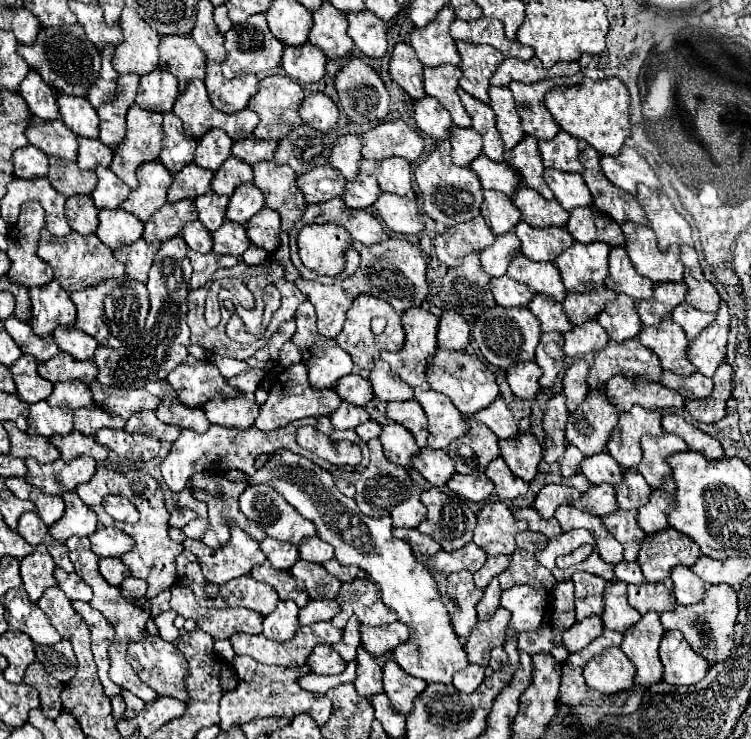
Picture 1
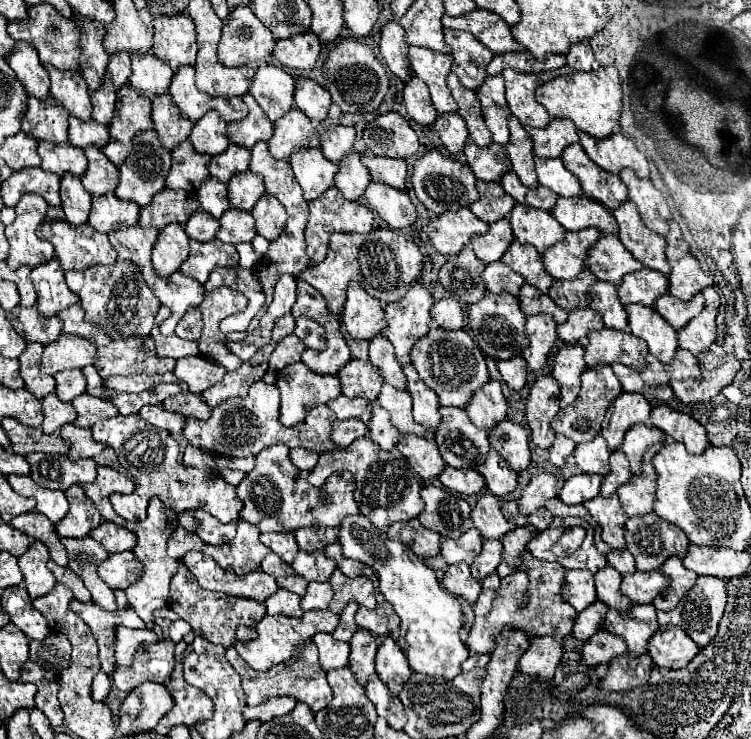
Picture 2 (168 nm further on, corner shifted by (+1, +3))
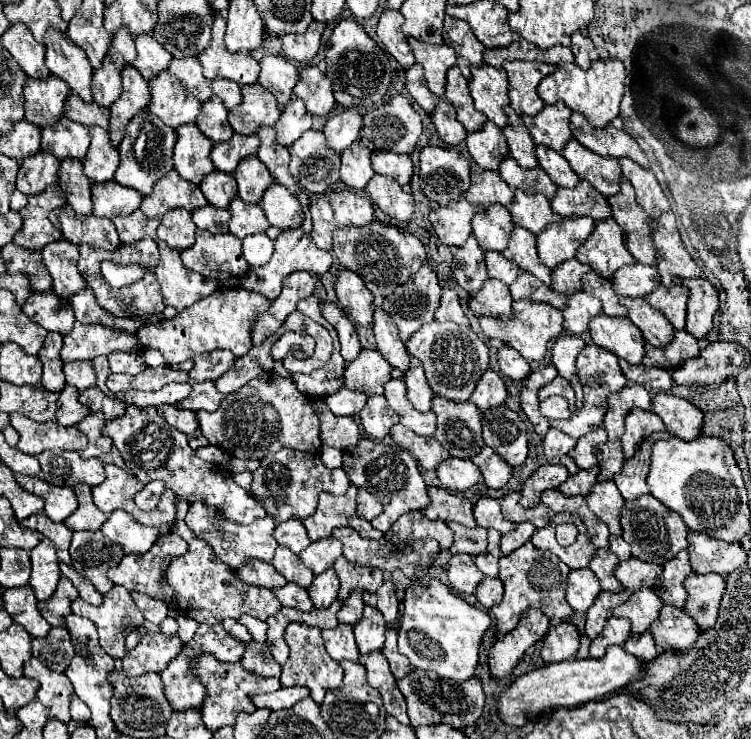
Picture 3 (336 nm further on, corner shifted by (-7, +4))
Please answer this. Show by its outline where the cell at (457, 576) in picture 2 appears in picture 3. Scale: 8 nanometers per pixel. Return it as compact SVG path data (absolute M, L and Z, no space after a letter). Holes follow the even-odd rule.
M453 555L447 563L447 577L457 593L475 593L483 573L475 567L471 555Z

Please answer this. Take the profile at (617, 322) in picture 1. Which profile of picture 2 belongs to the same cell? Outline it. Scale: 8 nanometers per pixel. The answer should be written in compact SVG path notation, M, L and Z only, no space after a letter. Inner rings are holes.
M597 282L595 288L591 288L591 304L595 312L601 314L605 328L611 330L627 330L627 312L625 306L619 302L617 286L611 286L607 282Z

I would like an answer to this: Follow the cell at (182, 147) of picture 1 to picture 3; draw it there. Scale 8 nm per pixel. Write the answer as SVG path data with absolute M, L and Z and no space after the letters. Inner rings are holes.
M161 71L155 79L151 79L149 91L151 101L147 109L155 113L165 125L175 129L183 123L195 123L195 117L201 111L201 103L169 71Z

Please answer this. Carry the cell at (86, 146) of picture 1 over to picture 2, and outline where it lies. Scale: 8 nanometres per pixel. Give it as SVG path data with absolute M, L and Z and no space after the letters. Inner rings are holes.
M69 118L69 144L75 148L105 148L109 142L109 130L105 124L95 124L95 120L81 122L77 118Z

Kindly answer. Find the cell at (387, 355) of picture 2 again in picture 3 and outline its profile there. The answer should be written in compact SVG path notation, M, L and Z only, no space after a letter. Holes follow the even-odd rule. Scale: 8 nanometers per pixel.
M373 309L373 333L377 341L377 351L401 373L409 367L409 353L399 337L399 329L395 327L393 319L381 309Z

